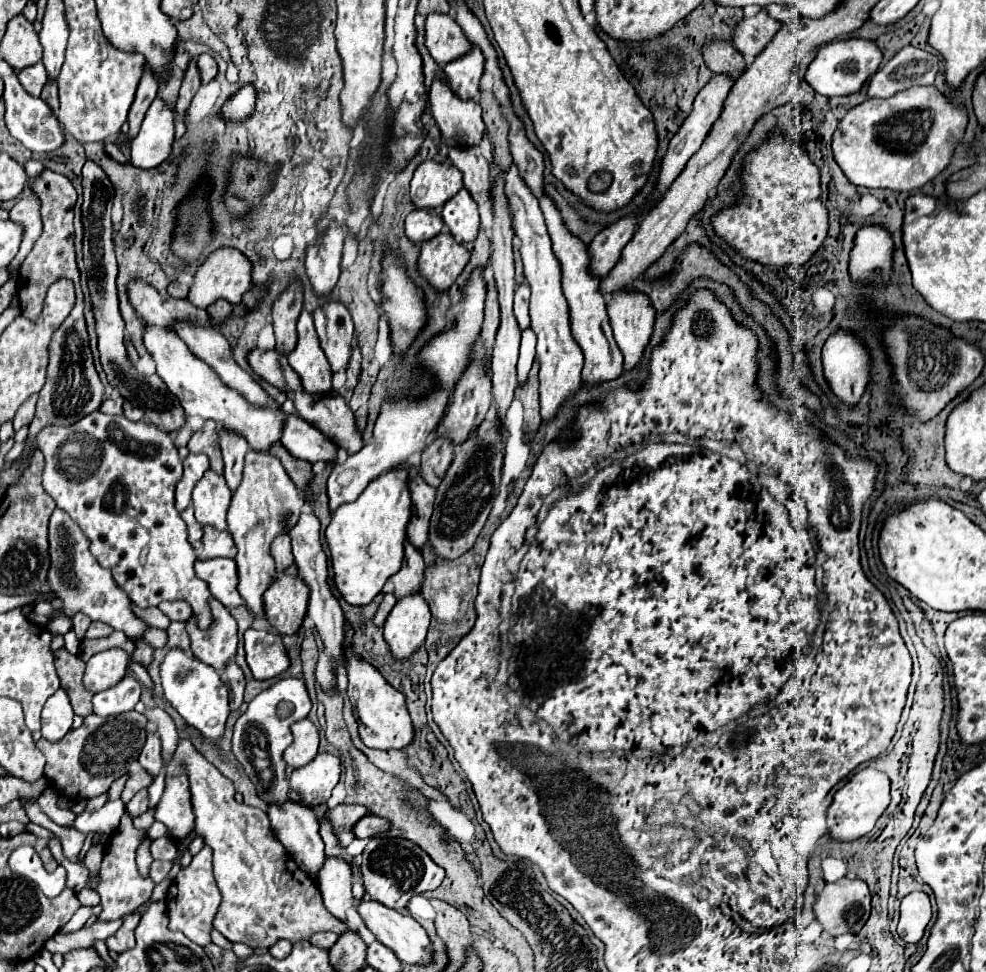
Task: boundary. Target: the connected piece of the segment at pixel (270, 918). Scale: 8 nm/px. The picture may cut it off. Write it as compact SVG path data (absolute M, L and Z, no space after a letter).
M179 741L171 763L165 765L163 771L165 771L165 775L179 775L179 773L189 775L193 813L197 817L195 833L201 835L205 839L205 843L213 849L215 881L223 895L223 903L215 917L215 929L225 939L229 939L231 943L245 943L251 949L271 947L279 939L297 943L301 939L309 939L317 931L333 931L337 935L343 935L347 931L359 931L359 935L363 935L365 945L369 945L375 939L375 935L363 923L343 925L341 921L331 917L331 913L323 907L323 901L321 901L319 891L315 889L315 883L295 865L295 861L283 849L283 845L279 845L279 841L273 837L269 821L267 821L267 813L261 809L255 809L255 807L239 805L233 799L233 795L235 795L233 783L227 777L223 777L215 765L205 761L205 757L201 753L197 753L189 741Z

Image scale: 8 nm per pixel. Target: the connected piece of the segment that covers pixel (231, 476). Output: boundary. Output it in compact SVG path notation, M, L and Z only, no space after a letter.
M219 431L219 443L221 443L223 459L225 459L223 475L227 479L227 487L235 491L243 477L243 461L245 461L245 453L249 451L249 445L247 441L243 441L243 437L235 433L227 433L227 431L225 433Z

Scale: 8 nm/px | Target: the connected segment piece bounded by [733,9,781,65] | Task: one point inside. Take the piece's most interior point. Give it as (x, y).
(751, 35)

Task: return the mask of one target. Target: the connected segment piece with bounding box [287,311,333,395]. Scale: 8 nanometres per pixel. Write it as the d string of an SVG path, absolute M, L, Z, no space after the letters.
M303 311L297 323L299 341L297 347L287 355L291 369L299 375L301 385L307 393L329 393L331 387L331 367L319 347L319 339L313 327L313 317Z

